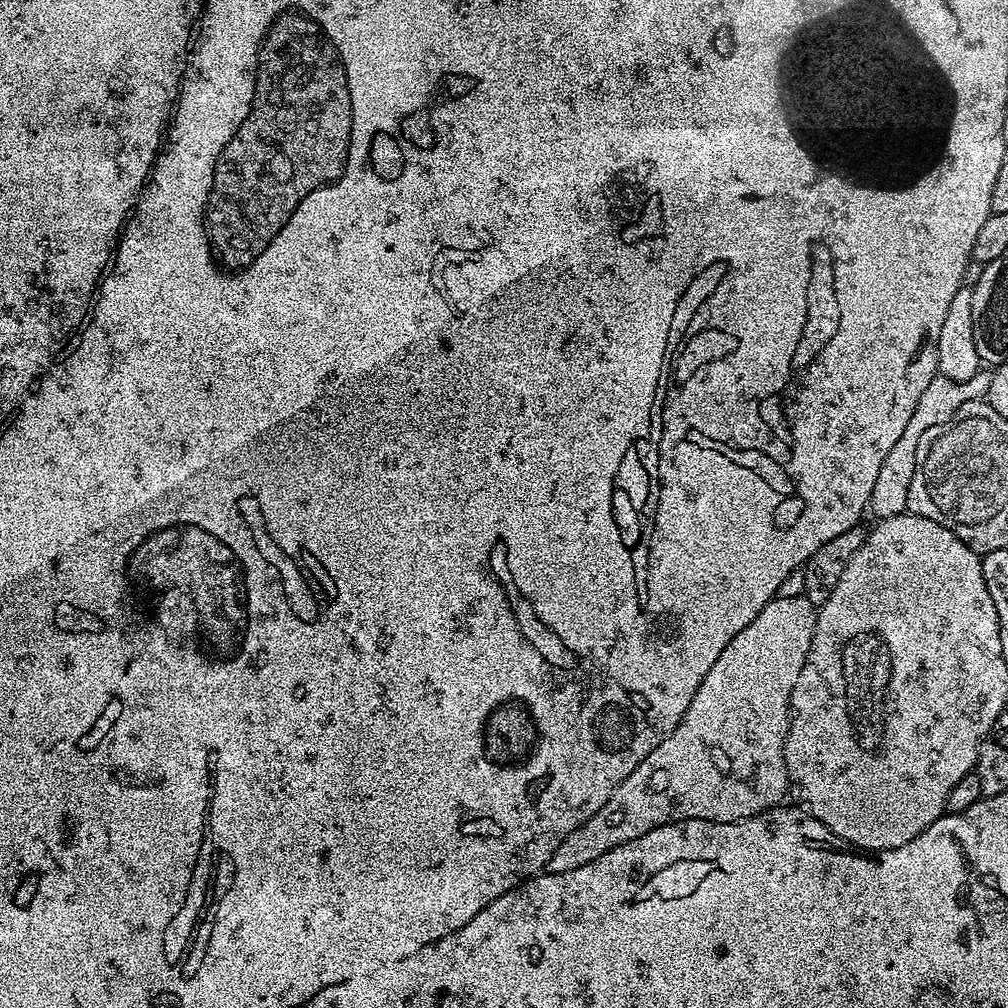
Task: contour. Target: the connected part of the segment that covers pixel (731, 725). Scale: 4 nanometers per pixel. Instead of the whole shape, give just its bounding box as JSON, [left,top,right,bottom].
[547,594,818,874]

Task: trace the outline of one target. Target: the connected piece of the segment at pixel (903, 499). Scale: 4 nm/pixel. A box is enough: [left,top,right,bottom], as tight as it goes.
[870,370,992,520]

